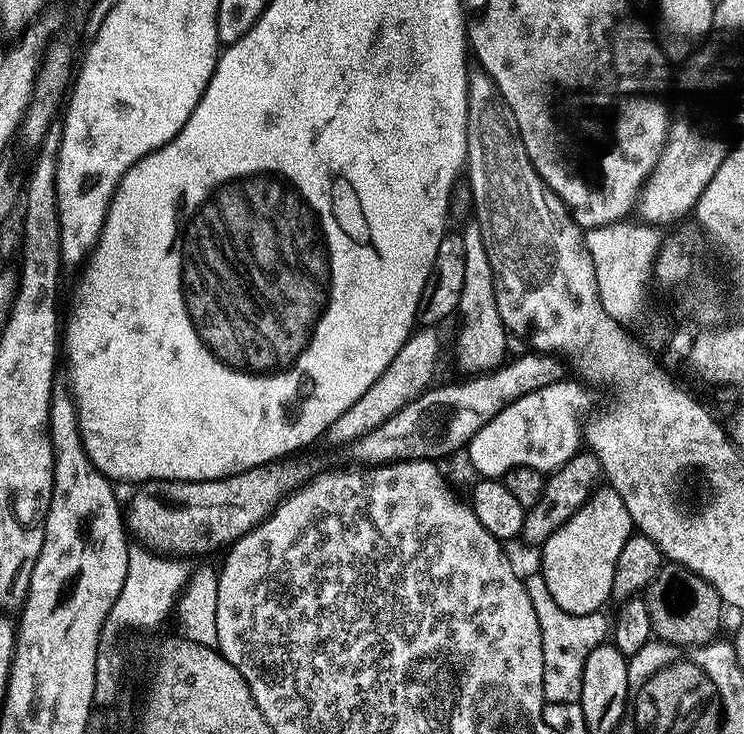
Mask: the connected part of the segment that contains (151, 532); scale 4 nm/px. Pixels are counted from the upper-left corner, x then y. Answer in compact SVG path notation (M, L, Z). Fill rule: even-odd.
M275 463L263 464L261 468L251 468L245 472L239 472L233 476L223 476L221 480L150 480L139 485L140 488L132 496L132 501L126 504L126 528L133 537L137 536L139 543L146 549L151 549L155 553L171 554L177 558L193 558L200 556L203 552L212 552L215 548L223 549L225 546L231 546L237 540L242 539L250 529L257 528L264 519L270 514L270 509L277 508L281 500L288 495L292 476L288 472L279 472Z

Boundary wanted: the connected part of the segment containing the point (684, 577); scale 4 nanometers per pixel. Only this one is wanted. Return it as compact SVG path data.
M665 563L646 589L650 622L655 635L666 644L695 646L717 639L722 601L708 580L695 576L680 564Z

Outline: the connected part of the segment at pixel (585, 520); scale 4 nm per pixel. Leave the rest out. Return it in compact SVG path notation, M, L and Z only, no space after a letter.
M600 486L563 526L554 530L554 534L550 534L548 541L542 545L541 552L544 553L540 556L538 572L544 576L551 597L562 610L572 615L590 615L592 612L601 611L604 608L603 604L608 599L613 599L615 563L633 532L634 525L630 518L630 510L626 510L626 502L618 498L614 489Z

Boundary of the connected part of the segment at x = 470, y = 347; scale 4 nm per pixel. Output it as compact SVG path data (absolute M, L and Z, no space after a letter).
M471 222L462 228L462 247L466 250L466 275L462 281L462 298L458 309L460 333L456 336L456 360L473 373L486 373L505 363L510 333L502 322L496 275L490 266L484 235L479 223Z

